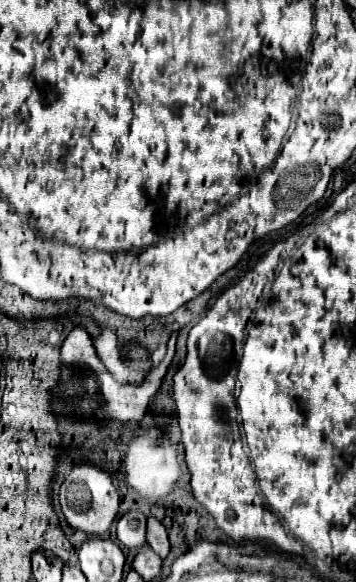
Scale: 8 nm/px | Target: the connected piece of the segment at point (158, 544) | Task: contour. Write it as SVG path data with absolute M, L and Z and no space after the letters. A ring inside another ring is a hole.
M149 516L147 518L147 542L149 546L161 556L161 558L167 558L169 554L169 536L167 536L167 530L165 526L155 518L155 516Z

